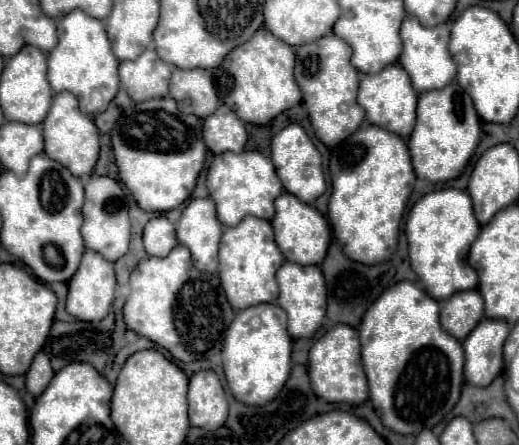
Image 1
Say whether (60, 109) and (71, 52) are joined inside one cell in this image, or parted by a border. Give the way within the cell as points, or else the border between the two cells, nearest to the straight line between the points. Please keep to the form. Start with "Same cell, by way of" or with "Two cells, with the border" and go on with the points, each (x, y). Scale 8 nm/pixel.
Two cells, with the border (54, 93), (66, 91), (71, 92), (71, 94), (75, 96), (75, 98), (77, 99)

